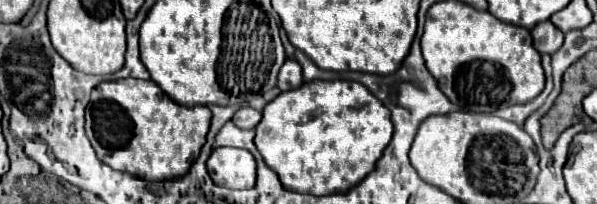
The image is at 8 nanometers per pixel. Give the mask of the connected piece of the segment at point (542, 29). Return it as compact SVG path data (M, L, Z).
M551 21L537 23L531 29L531 35L533 35L533 45L539 53L553 55L563 45L563 33Z

